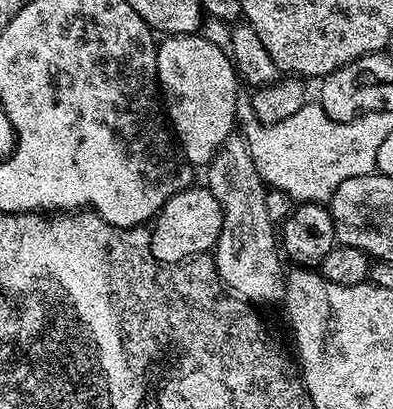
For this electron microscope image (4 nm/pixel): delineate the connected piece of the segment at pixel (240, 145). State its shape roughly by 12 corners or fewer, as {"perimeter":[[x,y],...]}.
{"perimeter":[[245,139],[205,165],[222,207],[212,249],[243,302],[279,303],[284,260]]}

